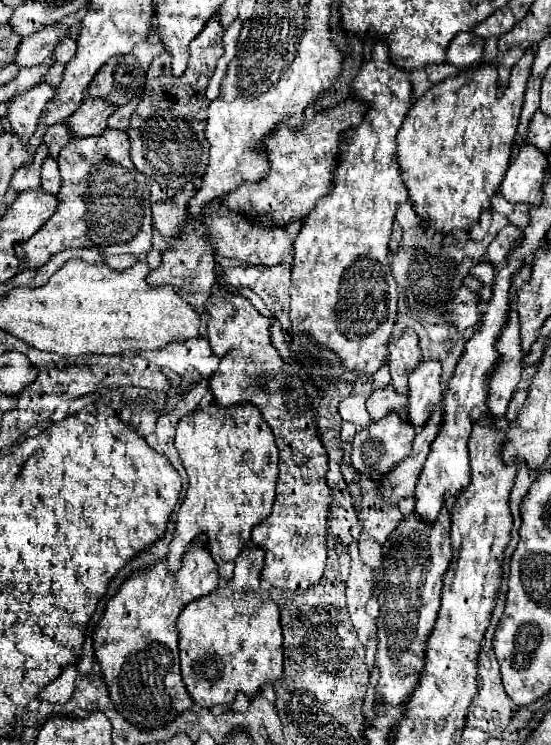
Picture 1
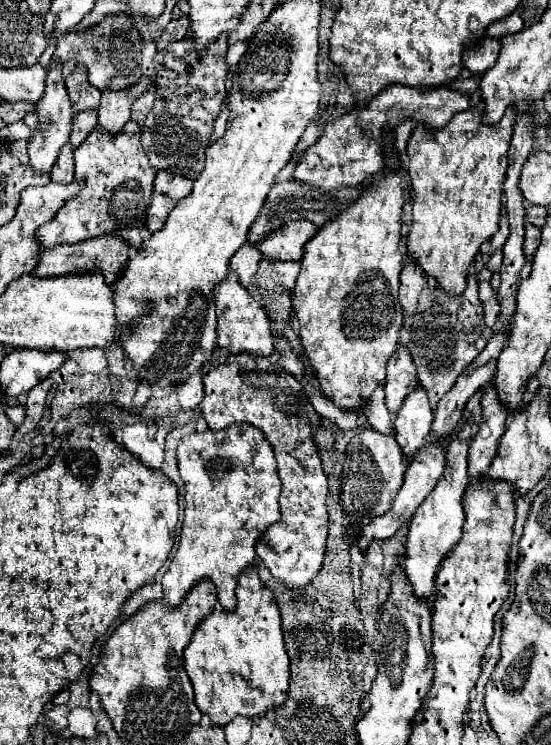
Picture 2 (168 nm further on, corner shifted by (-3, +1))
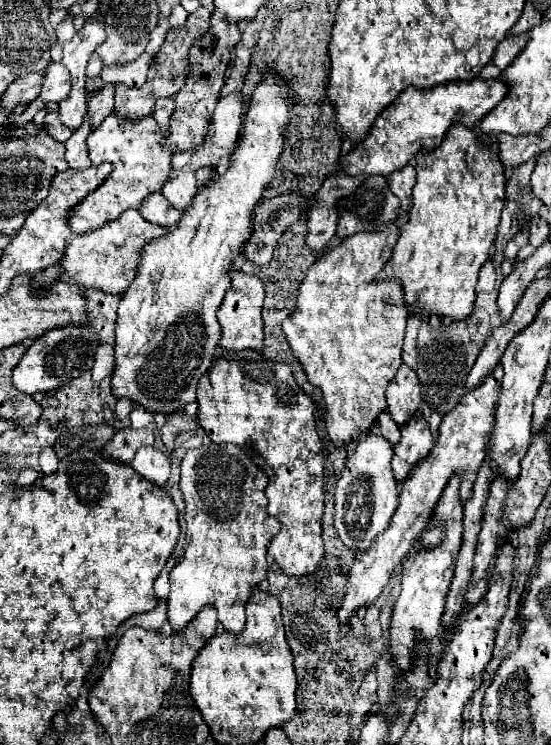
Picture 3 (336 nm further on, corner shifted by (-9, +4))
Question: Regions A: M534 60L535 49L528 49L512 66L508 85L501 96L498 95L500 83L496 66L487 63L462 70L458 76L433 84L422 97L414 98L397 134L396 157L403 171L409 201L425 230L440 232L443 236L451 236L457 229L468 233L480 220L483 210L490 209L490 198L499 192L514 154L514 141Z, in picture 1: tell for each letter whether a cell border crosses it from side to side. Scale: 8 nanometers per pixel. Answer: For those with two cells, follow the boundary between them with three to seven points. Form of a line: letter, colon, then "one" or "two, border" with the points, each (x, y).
A: one

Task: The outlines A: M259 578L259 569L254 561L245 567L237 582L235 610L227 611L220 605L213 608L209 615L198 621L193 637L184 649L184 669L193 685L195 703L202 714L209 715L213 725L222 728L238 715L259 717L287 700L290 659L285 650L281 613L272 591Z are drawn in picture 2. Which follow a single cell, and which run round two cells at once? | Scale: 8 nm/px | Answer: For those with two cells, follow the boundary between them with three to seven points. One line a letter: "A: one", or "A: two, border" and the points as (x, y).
A: one

